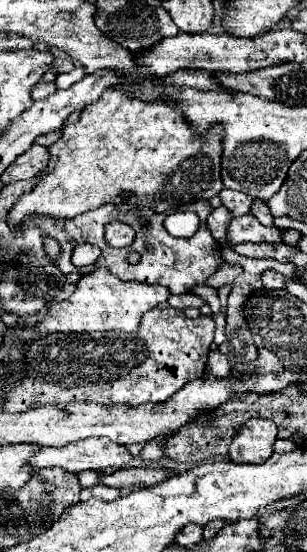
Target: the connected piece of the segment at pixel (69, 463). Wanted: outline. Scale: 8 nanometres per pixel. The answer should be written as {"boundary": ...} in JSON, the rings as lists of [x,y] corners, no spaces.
{"boundary":[[[86,438],[72,442],[62,448],[42,448],[30,460],[36,468],[60,466],[68,472],[84,472],[84,470],[102,470],[102,468],[122,468],[132,460],[132,454],[126,446],[114,444],[106,438]]]}

